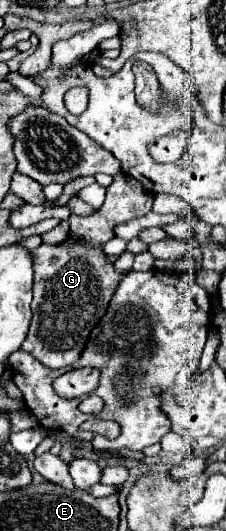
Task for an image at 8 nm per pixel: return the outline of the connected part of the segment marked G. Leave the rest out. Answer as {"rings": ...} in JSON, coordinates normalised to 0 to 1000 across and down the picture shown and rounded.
{"rings":[[[522,326],[504,333],[504,345],[469,356],[469,375],[451,382],[442,394],[425,394],[398,405],[310,405],[310,443],[336,454],[310,465],[283,461],[204,461],[186,458],[168,469],[142,473],[150,480],[150,567],[142,567],[142,605],[133,605],[133,620],[124,631],[106,638],[97,657],[142,665],[168,680],[186,680],[212,691],[283,691],[327,684],[363,657],[381,653],[389,631],[407,623],[407,616],[451,601],[451,593],[469,589],[469,578],[531,533],[531,525],[558,514],[513,510],[513,503],[478,492],[469,476],[451,473],[451,461],[469,454],[487,454],[504,446],[504,427],[531,420],[558,420],[575,412],[628,409],[646,401],[673,397],[673,379],[681,371],[655,367],[655,360],[628,356],[619,341],[602,341],[593,333],[566,333],[558,326]]]}

